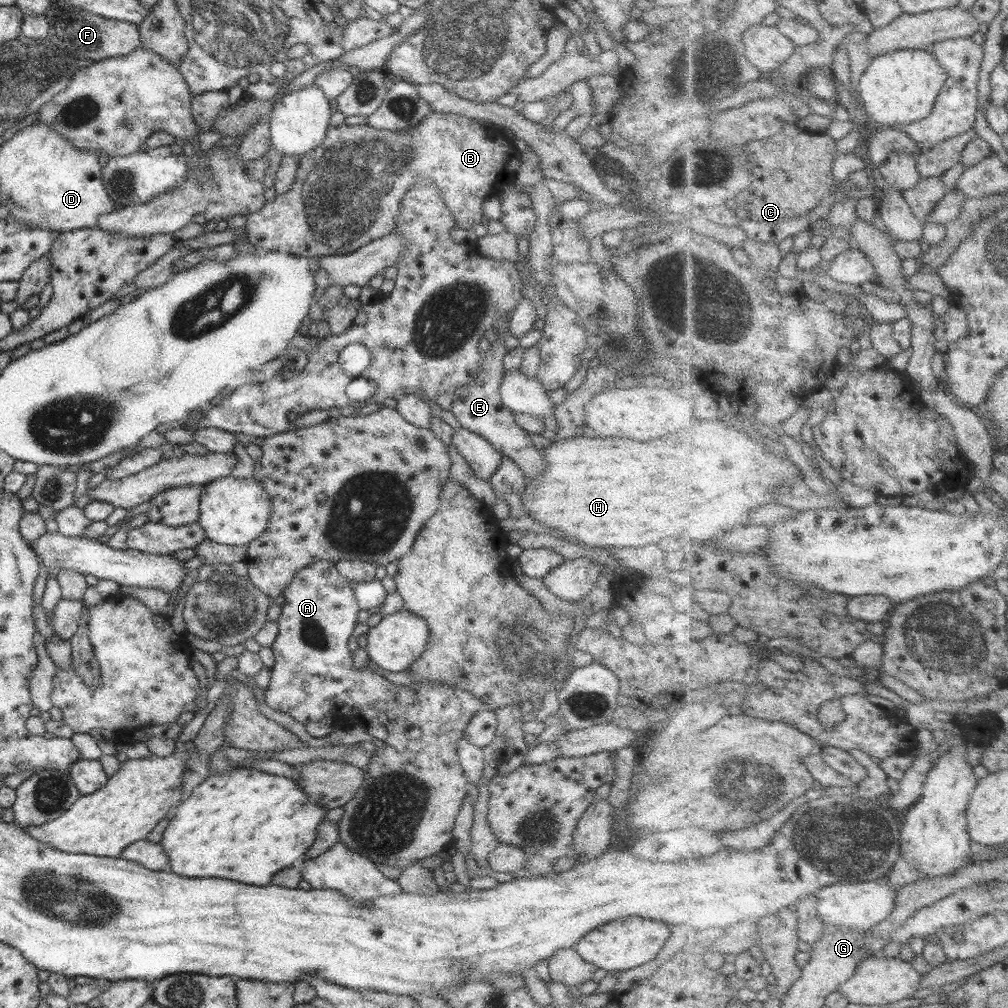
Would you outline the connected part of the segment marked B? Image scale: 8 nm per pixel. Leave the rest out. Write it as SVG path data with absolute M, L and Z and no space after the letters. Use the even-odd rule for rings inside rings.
M432 112L427 116L427 119L423 120L420 124L395 132L391 130L376 130L367 124L348 126L342 123L338 127L328 127L320 146L300 156L301 159L299 160L296 180L291 189L288 192L284 192L284 195L276 196L274 202L267 203L263 208L260 208L260 211L248 215L248 221L245 225L246 236L250 244L254 245L254 247L261 252L278 251L290 253L298 257L306 257L310 262L322 256L350 254L364 247L366 244L369 244L371 241L384 238L394 232L396 219L398 218L398 214L400 214L400 210L402 210L401 202L404 200L404 196L408 194L408 191L410 191L410 188L412 188L412 184L416 182L416 178L428 178L428 180L432 180L432 184L440 190L440 196L442 196L446 207L454 216L458 228L464 228L466 230L472 229L472 226L478 223L480 224L482 220L482 206L486 198L490 199L491 197L498 196L502 194L506 188L514 185L514 175L520 170L520 166L522 166L523 163L523 153L517 148L515 143L517 138L518 137L512 134L508 128L504 128L504 126L496 126L496 124L485 126L480 124L476 119L455 113L443 112Z

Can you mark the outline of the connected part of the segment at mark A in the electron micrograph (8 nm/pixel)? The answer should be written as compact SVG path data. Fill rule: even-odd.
M322 559L303 566L283 590L285 602L277 620L279 633L271 648L276 664L271 668L272 680L265 690L265 702L305 726L336 716L342 706L354 710L373 706L374 712L387 723L383 716L414 703L416 693L410 686L392 684L372 671L369 664L357 671L353 669L348 638L357 625L361 608L353 583L337 571L335 563L334 559Z

